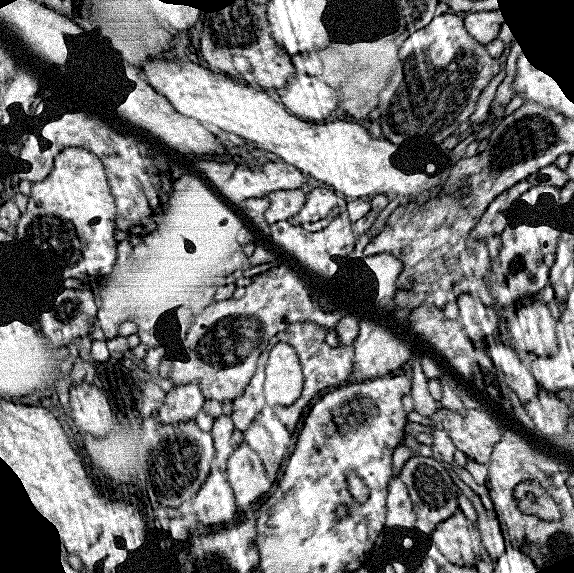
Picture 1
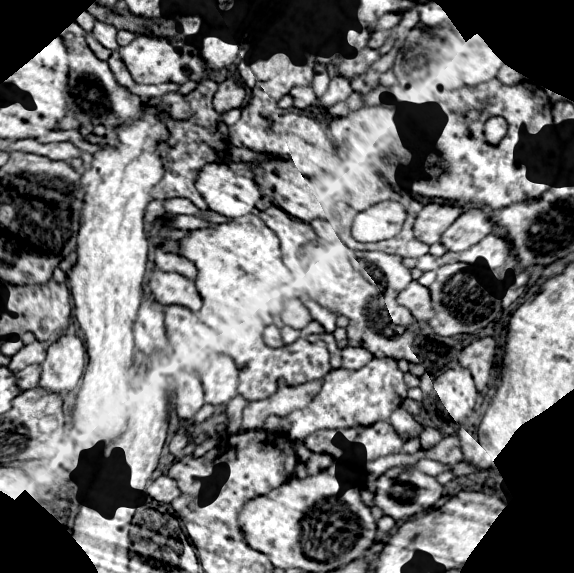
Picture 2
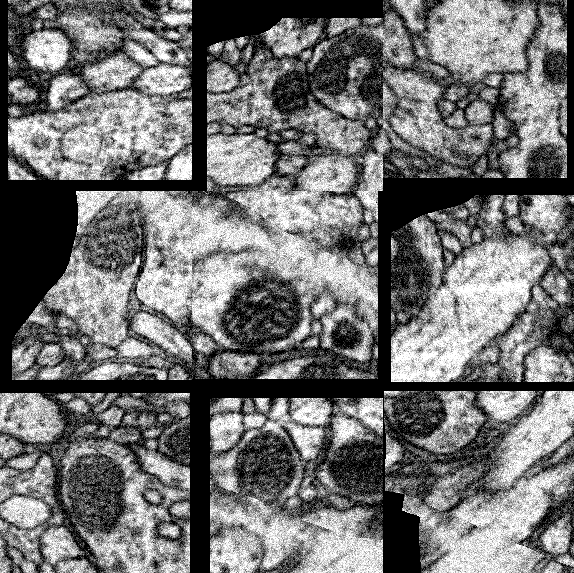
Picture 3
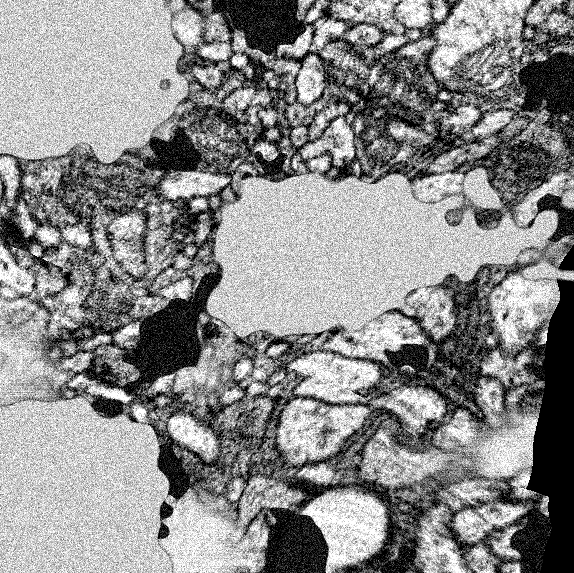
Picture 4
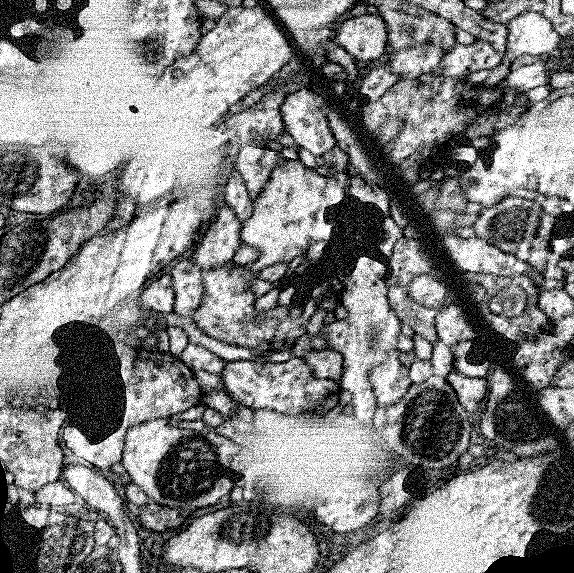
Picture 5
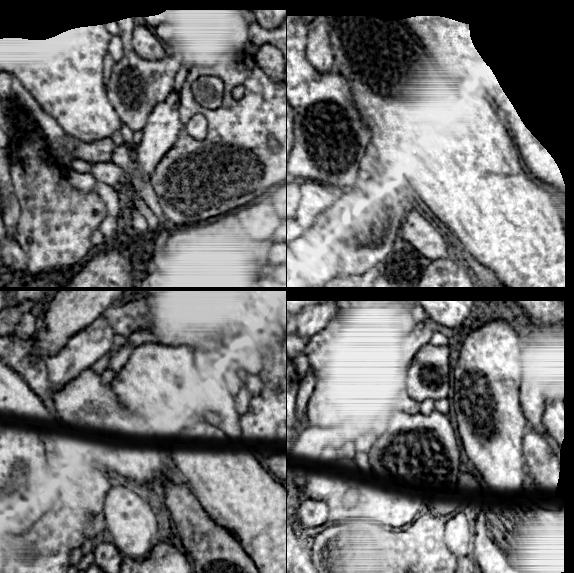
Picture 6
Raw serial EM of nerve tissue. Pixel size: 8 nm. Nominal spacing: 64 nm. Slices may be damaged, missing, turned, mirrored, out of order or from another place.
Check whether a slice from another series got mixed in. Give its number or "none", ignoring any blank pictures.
4

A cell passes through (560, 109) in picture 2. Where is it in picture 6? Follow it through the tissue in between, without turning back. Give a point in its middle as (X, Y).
(269, 56)

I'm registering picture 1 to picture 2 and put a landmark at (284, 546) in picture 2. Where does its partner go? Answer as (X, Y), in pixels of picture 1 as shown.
(51, 197)

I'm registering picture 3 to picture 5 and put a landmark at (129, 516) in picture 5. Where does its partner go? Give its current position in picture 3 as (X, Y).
(192, 362)

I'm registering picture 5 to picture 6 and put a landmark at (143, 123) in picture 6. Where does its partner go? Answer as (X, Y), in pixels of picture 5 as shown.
(479, 234)

